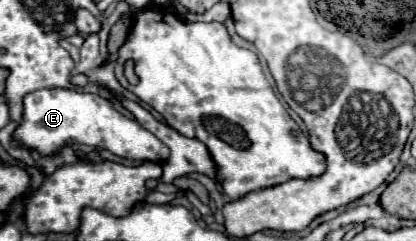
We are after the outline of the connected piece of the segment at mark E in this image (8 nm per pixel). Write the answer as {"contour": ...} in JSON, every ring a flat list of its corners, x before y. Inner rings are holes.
{"contour":[[38,89,24,97,24,121,16,131,24,145,52,153,68,143,88,143,90,147,108,149,110,153,132,161,166,163,168,147,146,131,135,119,122,115,110,99,94,93,80,93,74,89]]}

